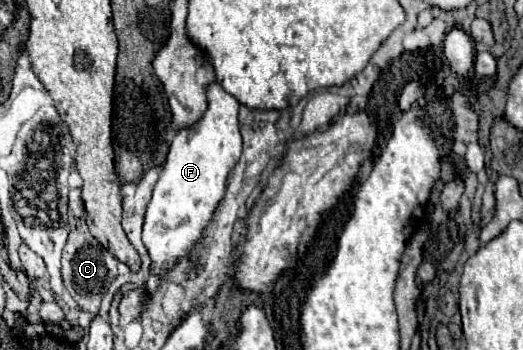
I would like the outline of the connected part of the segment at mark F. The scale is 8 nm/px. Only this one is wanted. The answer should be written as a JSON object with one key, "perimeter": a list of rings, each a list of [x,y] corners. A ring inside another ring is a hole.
{"perimeter":[[[211,82],[207,86],[207,110],[201,120],[189,128],[181,128],[171,142],[143,224],[143,244],[153,260],[151,276],[145,284],[149,294],[157,290],[165,272],[201,238],[203,228],[225,194],[227,176],[241,156],[239,106],[237,98],[227,94],[217,82]]]}

